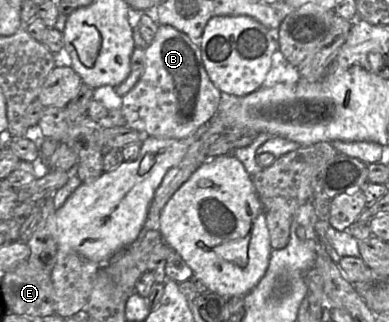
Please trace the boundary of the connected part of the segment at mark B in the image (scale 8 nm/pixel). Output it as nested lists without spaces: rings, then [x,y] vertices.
[[[158,25],[158,30],[151,44],[145,47],[145,68],[136,85],[122,97],[121,112],[125,119],[125,126],[134,129],[144,136],[166,139],[184,139],[195,134],[202,126],[207,126],[211,119],[218,112],[219,103],[222,99],[222,92],[213,84],[203,64],[201,50],[198,41],[192,40],[187,34],[180,32],[169,25]]]

